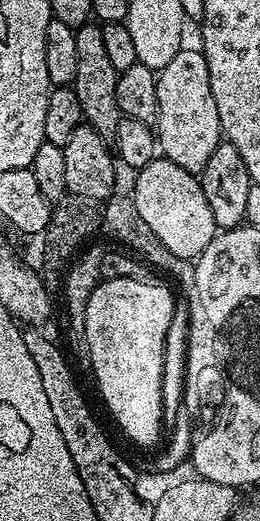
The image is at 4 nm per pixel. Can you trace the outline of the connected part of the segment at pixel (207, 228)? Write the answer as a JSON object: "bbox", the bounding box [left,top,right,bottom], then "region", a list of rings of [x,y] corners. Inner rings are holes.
{"bbox":[132,156,219,260],"region":[[[161,156],[137,171],[135,178],[138,179],[134,182],[132,197],[141,219],[173,255],[196,260],[219,233],[216,220],[212,220],[212,208],[208,208],[208,200],[204,200],[201,181],[180,168],[180,164],[172,164],[172,160]]]}

